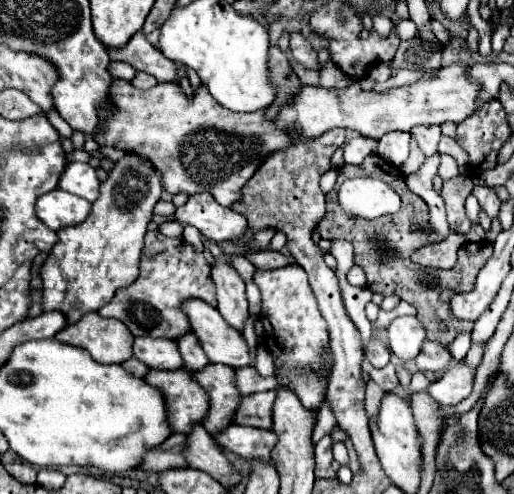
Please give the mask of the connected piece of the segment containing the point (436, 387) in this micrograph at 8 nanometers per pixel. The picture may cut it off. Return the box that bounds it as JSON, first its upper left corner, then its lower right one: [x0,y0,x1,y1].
[429,362,473,406]

